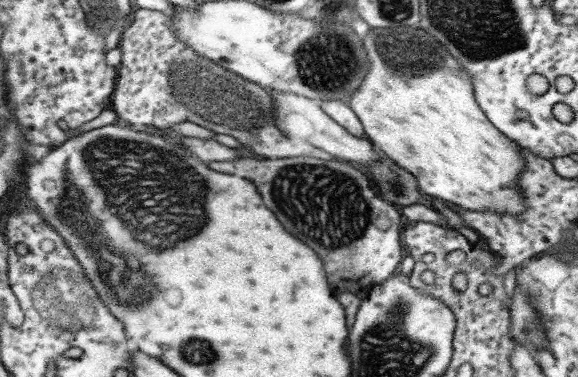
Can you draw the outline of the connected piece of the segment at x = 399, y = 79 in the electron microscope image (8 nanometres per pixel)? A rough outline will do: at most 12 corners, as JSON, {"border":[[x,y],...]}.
{"border":[[461,64],[370,66],[348,103],[434,198],[512,216],[519,147]]}

